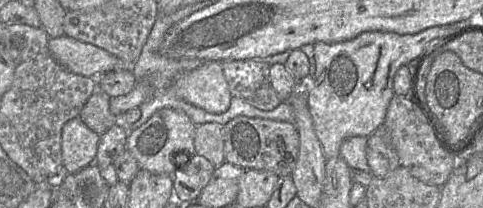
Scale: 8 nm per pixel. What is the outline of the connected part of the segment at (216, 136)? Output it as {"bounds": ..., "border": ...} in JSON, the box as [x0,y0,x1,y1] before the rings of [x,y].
{"bounds":[195,122,225,168],"border":[[[210,122],[197,125],[195,129],[195,153],[206,158],[216,168],[225,162],[223,126]]]}

